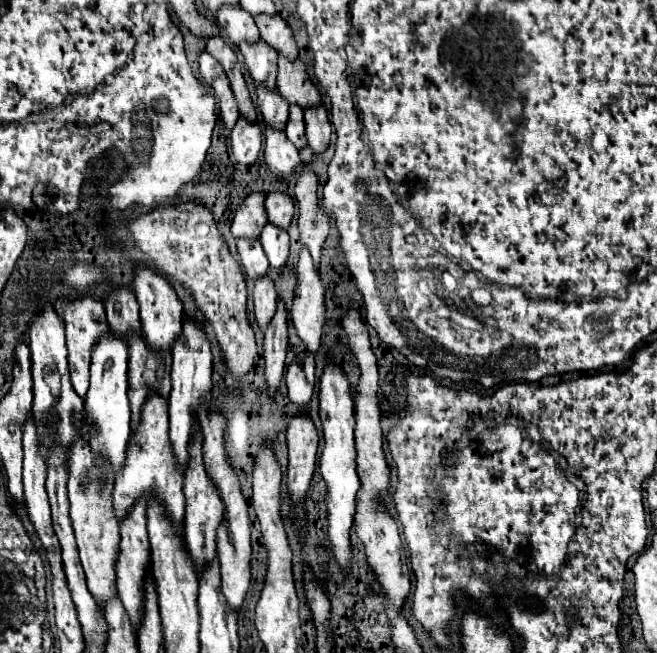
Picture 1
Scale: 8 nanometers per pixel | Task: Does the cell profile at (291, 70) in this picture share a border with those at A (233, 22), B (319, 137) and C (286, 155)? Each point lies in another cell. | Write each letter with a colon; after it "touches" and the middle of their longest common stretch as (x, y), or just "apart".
A: apart
B: touches (313, 104)
C: apart

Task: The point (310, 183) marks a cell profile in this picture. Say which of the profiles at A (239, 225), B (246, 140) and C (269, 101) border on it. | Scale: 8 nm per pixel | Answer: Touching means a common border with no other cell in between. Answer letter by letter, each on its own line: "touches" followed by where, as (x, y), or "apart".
A: apart
B: apart
C: apart

